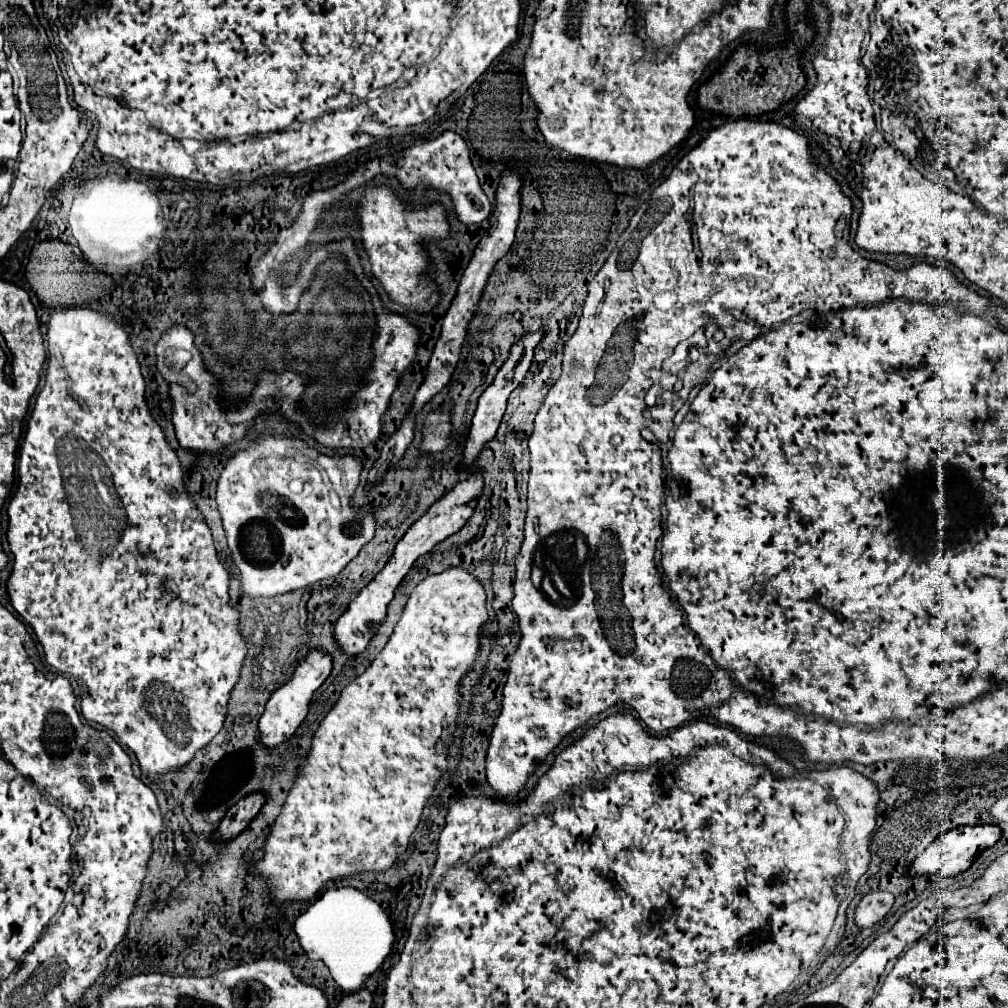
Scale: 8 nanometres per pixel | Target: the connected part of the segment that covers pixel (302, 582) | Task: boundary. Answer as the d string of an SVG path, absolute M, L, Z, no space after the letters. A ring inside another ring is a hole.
M263 436L225 464L217 482L217 506L233 564L239 568L241 594L249 598L269 598L337 576L373 538L375 520L349 504L359 484L361 458L345 456L341 464L343 466L325 466L325 454L293 438L273 436Z

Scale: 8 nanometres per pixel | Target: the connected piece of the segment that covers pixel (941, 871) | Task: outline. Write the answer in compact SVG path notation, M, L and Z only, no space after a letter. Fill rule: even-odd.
M985 824L985 826L957 826L957 828L941 834L939 838L935 838L935 842L931 842L931 846L911 862L907 876L909 878L919 878L919 876L927 876L927 874L939 874L943 878L957 876L971 866L973 858L979 852L993 846L999 838L1001 838L1001 830L997 826L989 826L989 824Z

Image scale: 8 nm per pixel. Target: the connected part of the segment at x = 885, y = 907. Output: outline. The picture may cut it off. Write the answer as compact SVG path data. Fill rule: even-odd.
M869 892L863 896L855 910L855 924L859 928L873 928L877 922L885 918L885 914L893 906L893 894L889 892Z

